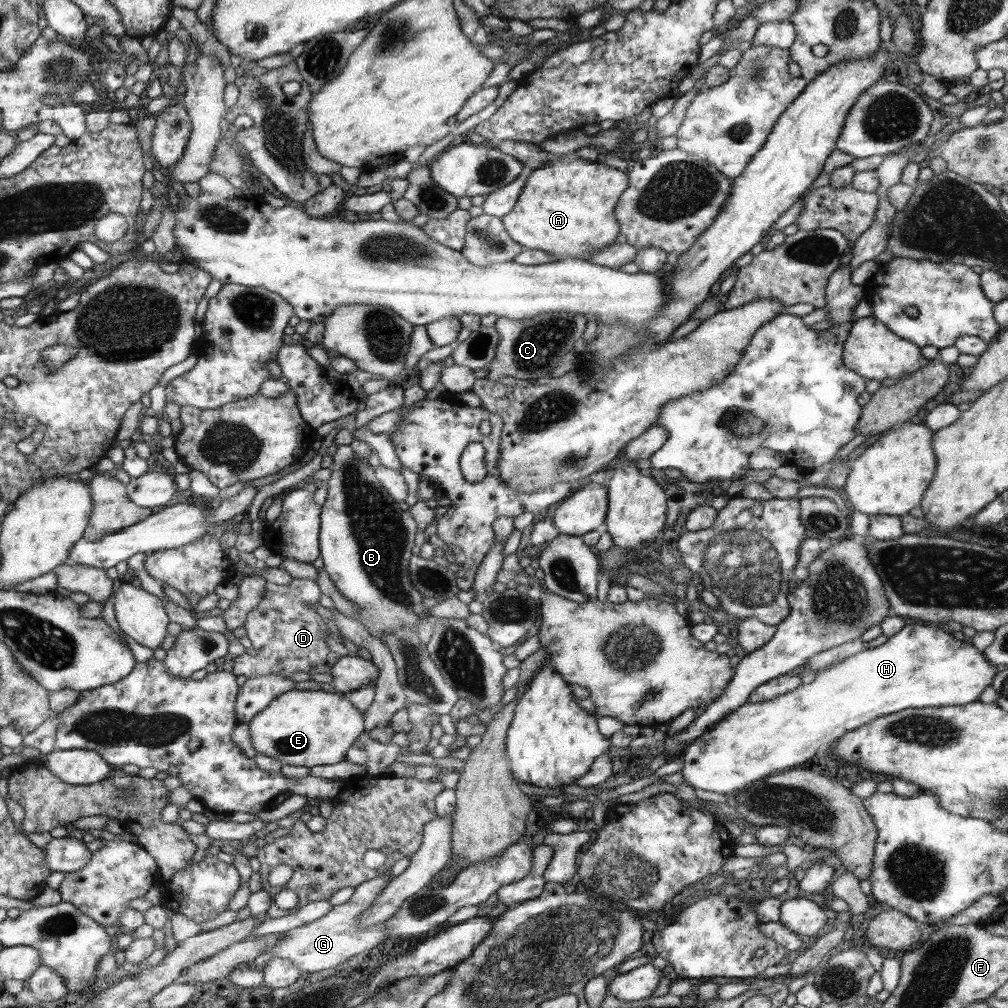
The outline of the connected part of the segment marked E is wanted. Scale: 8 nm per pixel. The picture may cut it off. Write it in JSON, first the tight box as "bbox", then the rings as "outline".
{"bbox":[248,689,364,768],"outline":[[[292,689],[253,716],[248,725],[256,754],[272,756],[282,764],[312,768],[344,760],[354,740],[364,732],[364,714],[342,693]]]}

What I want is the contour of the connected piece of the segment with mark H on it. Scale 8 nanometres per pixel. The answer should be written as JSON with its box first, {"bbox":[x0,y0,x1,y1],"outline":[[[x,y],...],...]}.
{"bbox":[679,621,999,795],"outline":[[[908,621],[884,644],[863,649],[837,664],[818,670],[811,683],[801,684],[785,696],[766,703],[746,702],[741,708],[731,711],[724,720],[712,724],[679,755],[684,760],[682,776],[694,788],[728,795],[768,775],[806,762],[808,758],[816,756],[820,748],[831,746],[836,739],[878,717],[906,708],[941,708],[979,702],[980,695],[992,684],[998,671],[999,668],[990,663],[982,651],[977,651],[970,643],[959,641],[948,630],[938,629],[932,624]]]}

